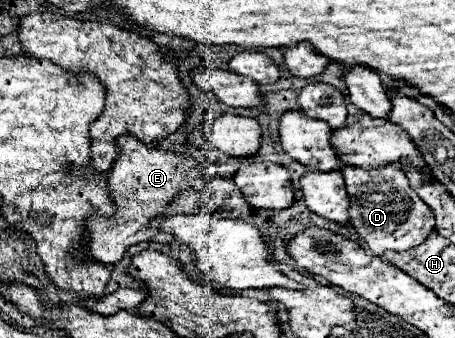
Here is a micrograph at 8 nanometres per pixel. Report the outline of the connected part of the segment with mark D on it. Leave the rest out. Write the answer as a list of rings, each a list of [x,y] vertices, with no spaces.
[[[388,164],[388,168],[344,166],[340,172],[350,196],[350,226],[366,242],[372,254],[382,256],[386,250],[402,252],[428,238],[434,228],[432,210],[428,210],[428,206],[410,188],[402,168],[396,168],[396,164]]]

